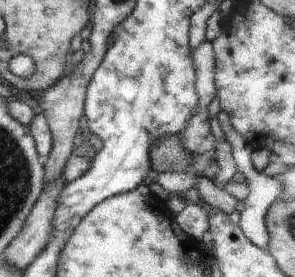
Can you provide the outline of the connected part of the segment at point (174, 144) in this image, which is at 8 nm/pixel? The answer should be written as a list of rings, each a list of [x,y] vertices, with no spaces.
[[[162,135],[154,139],[154,145],[150,147],[150,168],[160,173],[162,171],[174,171],[174,173],[189,173],[188,167],[192,165],[192,155],[184,147],[182,139],[177,135]]]

